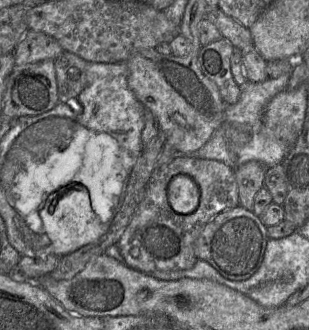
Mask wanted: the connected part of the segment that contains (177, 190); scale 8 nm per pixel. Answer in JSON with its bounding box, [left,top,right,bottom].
[168,174,200,214]

